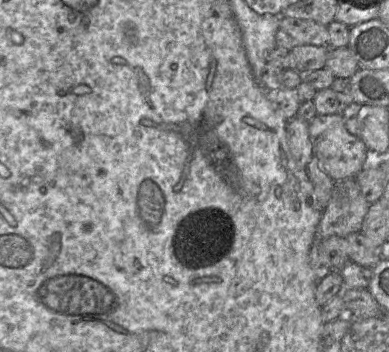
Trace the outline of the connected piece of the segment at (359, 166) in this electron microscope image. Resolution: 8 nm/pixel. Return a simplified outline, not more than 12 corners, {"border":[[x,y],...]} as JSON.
{"border":[[340,113],[309,121],[313,156],[333,181],[355,178],[370,152]]}

